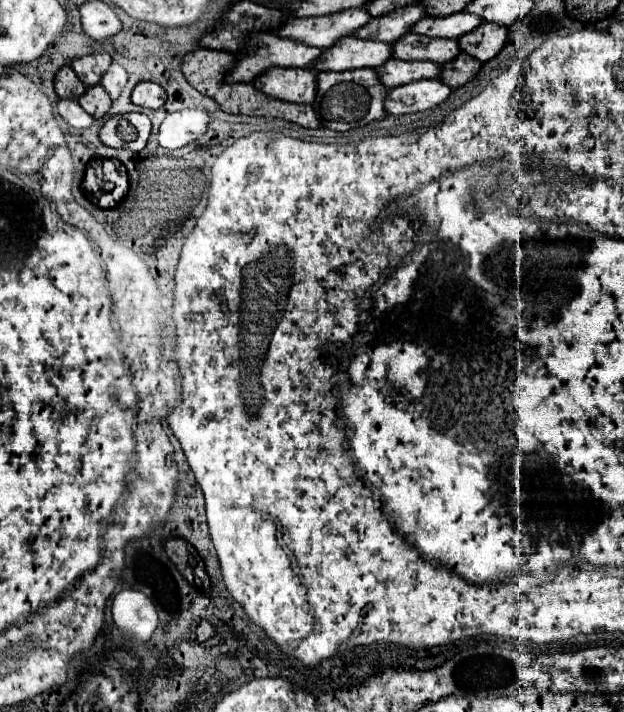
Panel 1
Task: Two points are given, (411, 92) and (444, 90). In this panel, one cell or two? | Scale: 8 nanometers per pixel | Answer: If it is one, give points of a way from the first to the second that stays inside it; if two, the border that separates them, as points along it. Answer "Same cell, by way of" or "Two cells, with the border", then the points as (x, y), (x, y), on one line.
Same cell, by way of (419, 86), (434, 95)

